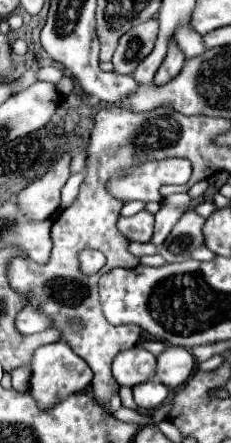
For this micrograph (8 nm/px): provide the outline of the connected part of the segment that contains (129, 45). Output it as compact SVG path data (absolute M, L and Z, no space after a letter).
M149 19L141 25L131 27L119 41L119 47L113 55L115 73L131 75L135 67L153 51L155 39L159 33L159 21Z

